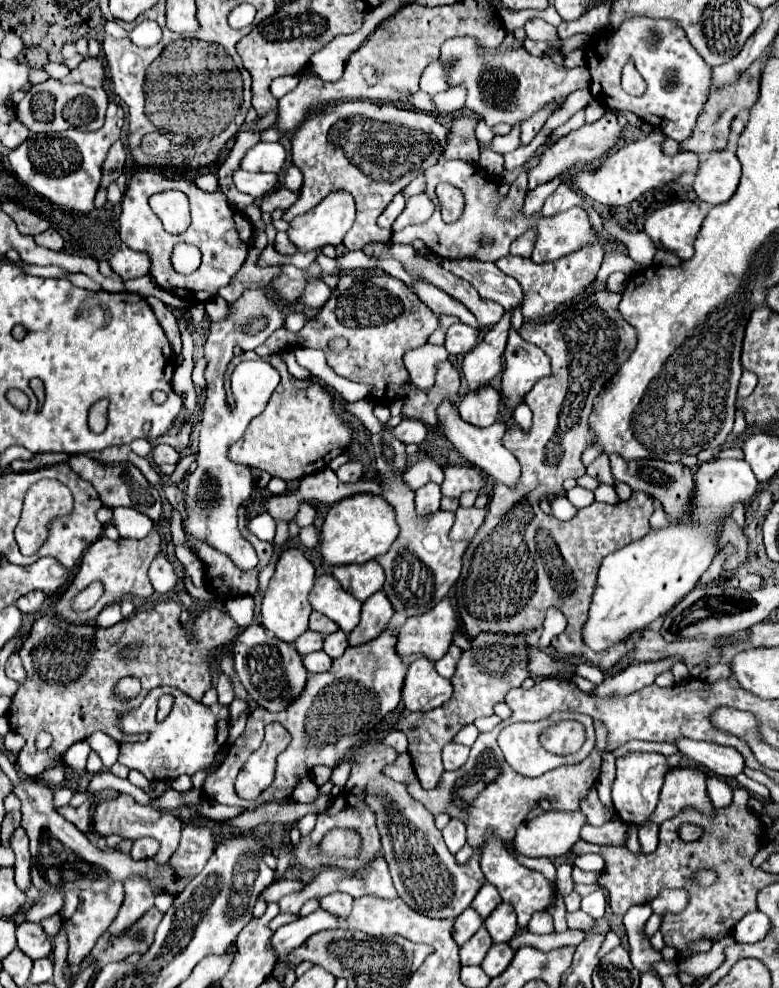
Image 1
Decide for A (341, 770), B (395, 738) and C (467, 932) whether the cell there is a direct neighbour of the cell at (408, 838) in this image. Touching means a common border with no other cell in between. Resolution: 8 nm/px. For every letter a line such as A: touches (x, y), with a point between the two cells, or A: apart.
A: touches (347, 776)
B: touches (390, 745)
C: touches (463, 911)

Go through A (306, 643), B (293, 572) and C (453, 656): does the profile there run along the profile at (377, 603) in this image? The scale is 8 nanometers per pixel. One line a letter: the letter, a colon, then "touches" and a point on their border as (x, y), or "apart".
A: apart
B: apart
C: apart

